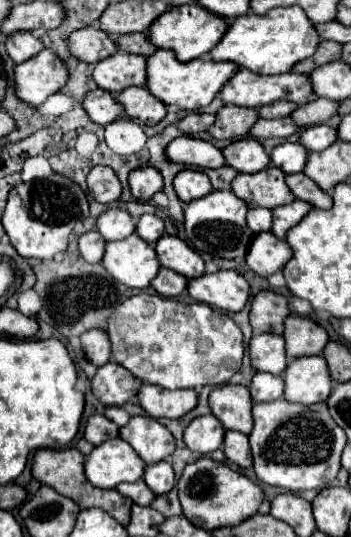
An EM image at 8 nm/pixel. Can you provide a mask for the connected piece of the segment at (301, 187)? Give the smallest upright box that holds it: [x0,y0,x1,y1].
[286,173,332,209]

